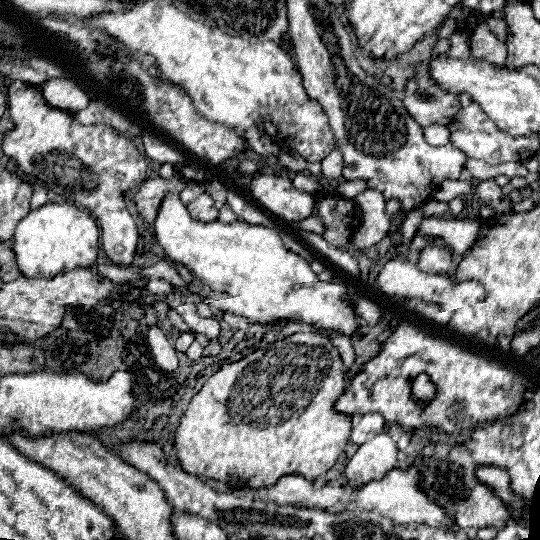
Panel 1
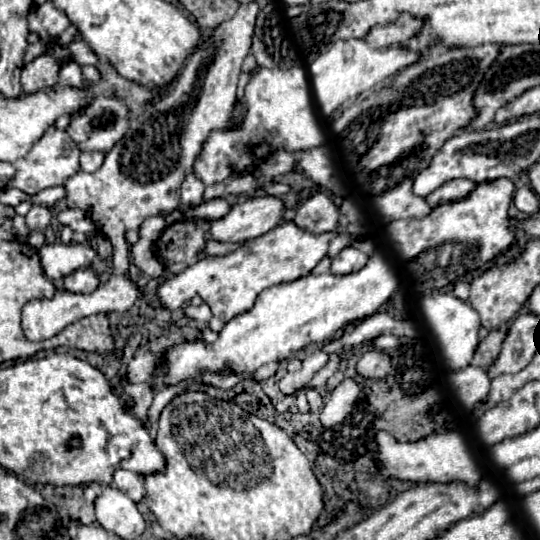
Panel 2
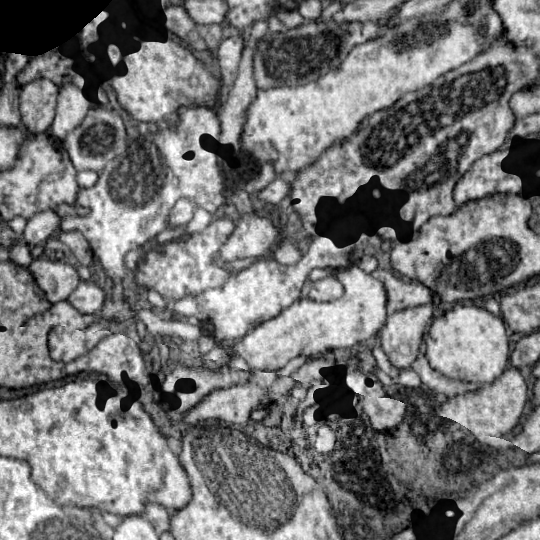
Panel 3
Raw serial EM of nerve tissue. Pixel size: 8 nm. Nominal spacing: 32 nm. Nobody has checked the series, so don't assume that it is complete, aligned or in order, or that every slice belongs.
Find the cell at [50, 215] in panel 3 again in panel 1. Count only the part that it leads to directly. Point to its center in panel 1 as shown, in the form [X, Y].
[488, 193]

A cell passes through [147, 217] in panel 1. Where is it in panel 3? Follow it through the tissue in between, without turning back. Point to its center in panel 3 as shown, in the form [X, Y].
[400, 296]

